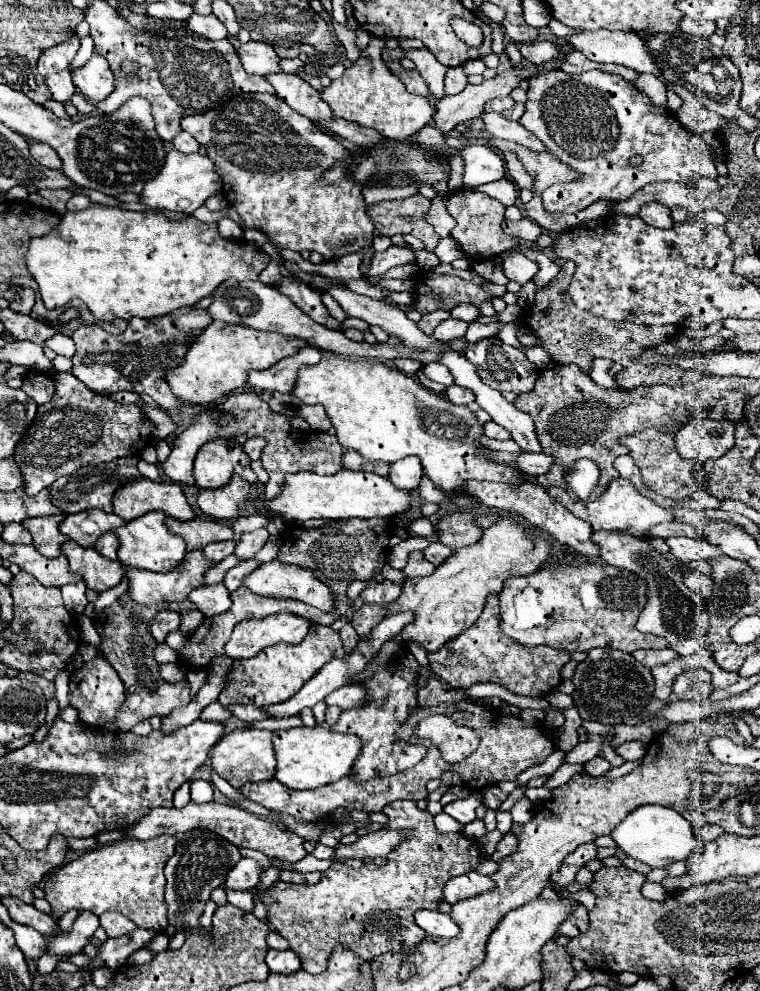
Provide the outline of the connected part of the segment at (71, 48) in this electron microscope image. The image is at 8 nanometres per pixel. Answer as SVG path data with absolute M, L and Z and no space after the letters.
M72 36L70 40L48 48L48 52L40 54L38 60L38 72L44 76L46 86L52 90L52 98L58 102L66 102L76 92L72 78L70 78L70 66L78 52L80 40Z

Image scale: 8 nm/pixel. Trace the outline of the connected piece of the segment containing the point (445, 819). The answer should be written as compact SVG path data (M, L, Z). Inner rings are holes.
M440 812L438 816L434 816L434 824L436 824L436 830L440 834L446 834L446 832L462 832L462 824L458 820L454 820L452 816L448 816L446 812Z

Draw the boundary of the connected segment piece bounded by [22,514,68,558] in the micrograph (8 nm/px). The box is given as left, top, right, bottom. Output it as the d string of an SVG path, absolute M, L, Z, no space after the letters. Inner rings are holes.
M44 516L44 518L28 518L24 520L24 528L28 528L32 532L34 538L34 546L38 548L38 552L46 558L56 558L60 556L60 548L62 544L68 540L60 530L60 522L64 520L64 516Z

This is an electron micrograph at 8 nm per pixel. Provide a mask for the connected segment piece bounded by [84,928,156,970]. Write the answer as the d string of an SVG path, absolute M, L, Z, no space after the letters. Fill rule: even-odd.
M136 928L136 932L132 932L130 936L122 936L122 938L108 938L104 944L98 946L98 952L94 958L90 958L90 966L86 966L84 970L94 970L94 968L100 968L102 962L110 968L118 968L126 962L126 958L142 948L156 932L152 930L142 930L142 928Z

